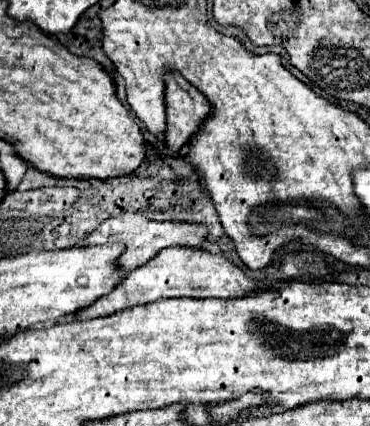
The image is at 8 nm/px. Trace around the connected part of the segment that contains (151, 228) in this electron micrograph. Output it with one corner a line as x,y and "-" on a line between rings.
121,212
113,218
107,218
97,226
95,232
91,232
87,238
81,240
83,246
93,246
93,244
125,244
125,252
117,258
115,266
121,272
131,272
145,264
149,258
153,258
159,250
169,248
169,246
199,246
207,236
207,230
203,226
193,226
193,224
181,224
181,222
153,222
147,220
141,214
135,212

